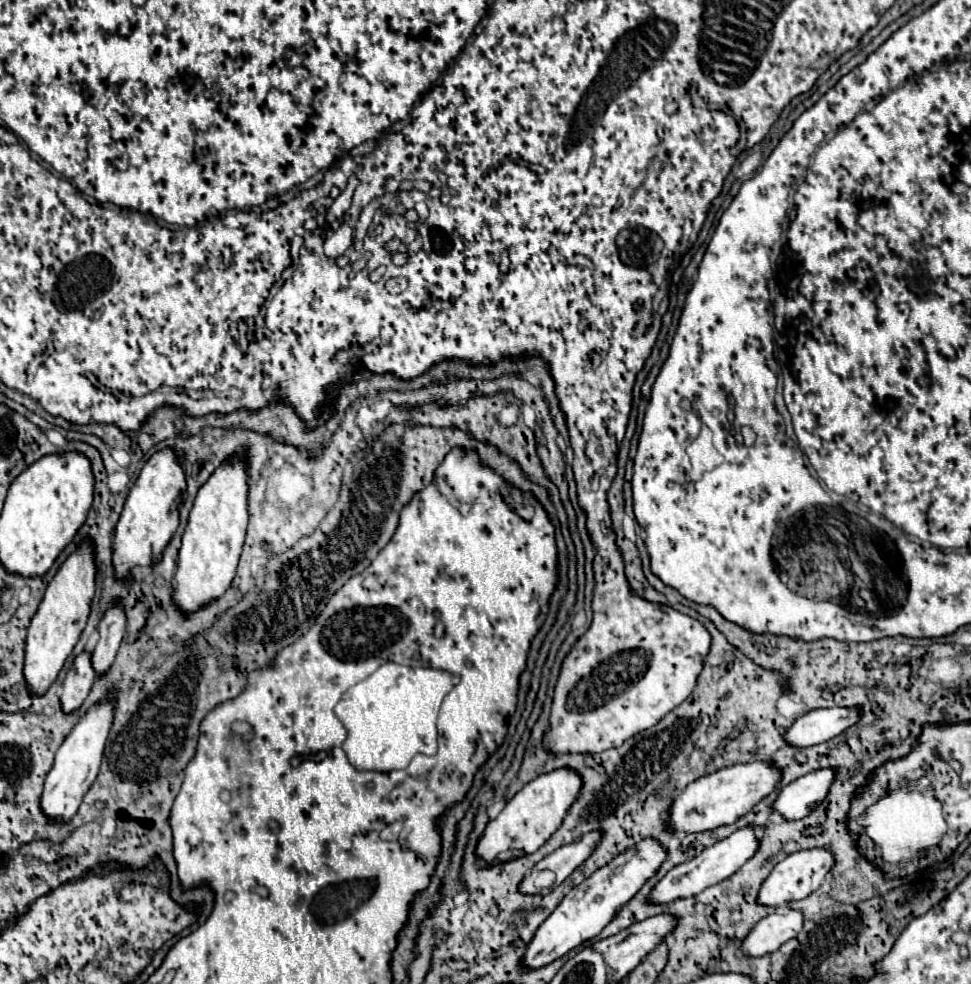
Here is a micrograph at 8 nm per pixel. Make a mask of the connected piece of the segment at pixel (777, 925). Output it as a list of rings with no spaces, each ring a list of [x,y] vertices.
[[[789,908],[787,912],[775,912],[765,916],[751,934],[743,940],[743,954],[745,956],[763,956],[775,952],[781,944],[797,936],[803,928],[803,912]]]

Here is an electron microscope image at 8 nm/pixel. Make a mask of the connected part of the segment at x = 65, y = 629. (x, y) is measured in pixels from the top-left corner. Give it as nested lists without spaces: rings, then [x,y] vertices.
[[[83,540],[77,544],[77,550],[67,556],[45,590],[37,614],[31,620],[25,648],[25,680],[35,694],[45,694],[45,690],[53,684],[87,624],[89,606],[95,594],[95,572],[97,568],[93,560],[93,542]]]

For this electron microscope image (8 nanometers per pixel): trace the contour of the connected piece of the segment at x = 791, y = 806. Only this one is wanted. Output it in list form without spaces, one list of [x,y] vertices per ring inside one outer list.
[[[821,768],[815,774],[807,774],[791,782],[781,790],[779,798],[775,800],[775,812],[787,820],[805,818],[829,794],[835,774],[837,768]]]

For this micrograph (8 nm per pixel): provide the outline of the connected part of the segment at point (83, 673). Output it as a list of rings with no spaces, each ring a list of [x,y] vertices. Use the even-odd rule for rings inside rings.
[[[87,650],[77,654],[63,680],[61,704],[63,704],[65,712],[73,712],[83,704],[83,700],[87,698],[87,694],[95,682],[95,676],[97,674],[91,664],[91,654]]]

